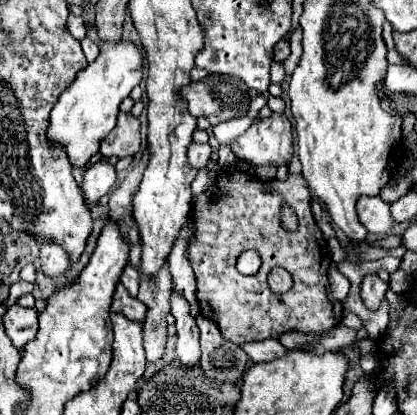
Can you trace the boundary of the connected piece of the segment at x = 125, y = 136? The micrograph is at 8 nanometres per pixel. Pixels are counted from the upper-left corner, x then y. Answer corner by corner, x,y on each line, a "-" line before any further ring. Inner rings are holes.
120,111
118,127
102,141
100,153
104,157
132,157
138,153
142,145
140,137
140,121
132,113

